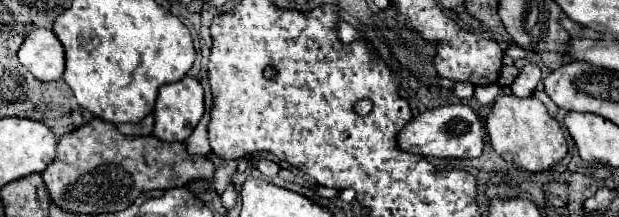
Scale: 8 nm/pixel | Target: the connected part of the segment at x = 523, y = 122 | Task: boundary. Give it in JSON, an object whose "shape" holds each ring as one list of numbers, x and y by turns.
{"shape":[[498,96,486,118,486,130,490,136,492,148,506,162,520,166,532,174,552,168,566,156,566,150,568,150,562,126,546,112,546,106,534,96,530,98]]}

